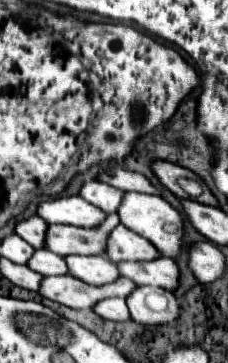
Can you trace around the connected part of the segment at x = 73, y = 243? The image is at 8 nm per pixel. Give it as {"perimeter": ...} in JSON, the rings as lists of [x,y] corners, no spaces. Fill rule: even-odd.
{"perimeter":[[[110,214],[106,218],[106,222],[98,228],[78,228],[78,226],[68,226],[68,224],[66,226],[52,224],[48,228],[46,248],[60,254],[60,256],[104,254],[110,230],[118,224],[120,224],[118,214]]]}

